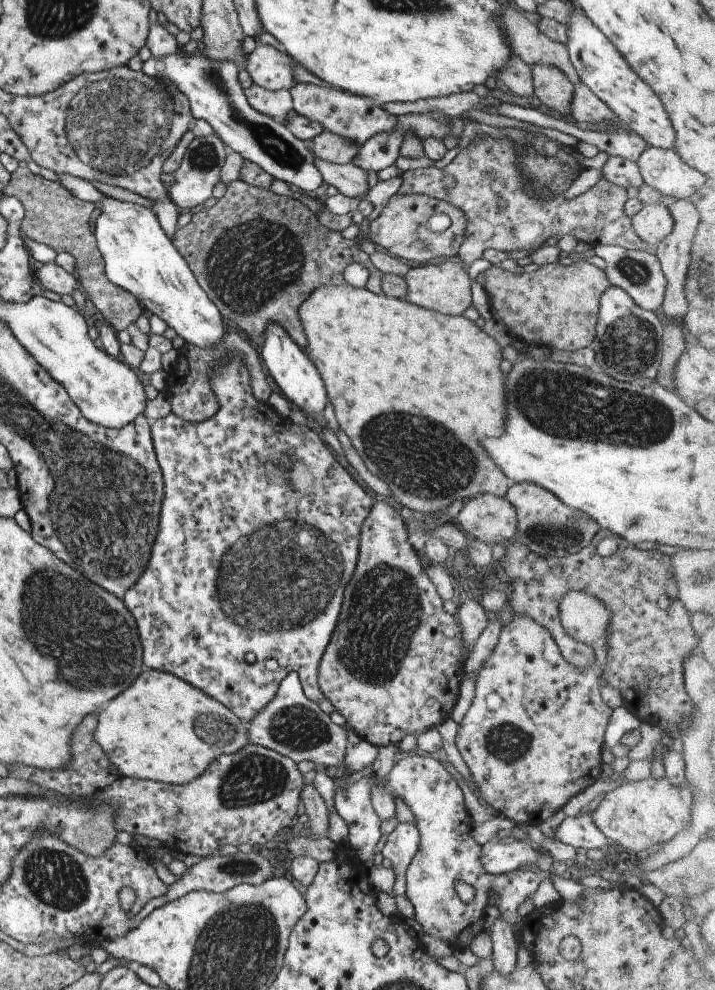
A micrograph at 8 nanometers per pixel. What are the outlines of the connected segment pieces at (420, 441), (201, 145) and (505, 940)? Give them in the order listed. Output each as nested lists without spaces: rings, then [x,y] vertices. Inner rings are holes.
[[[319,286],[313,290],[305,302],[297,308],[297,316],[307,340],[307,348],[304,352],[308,359],[315,365],[317,372],[326,390],[327,400],[333,406],[338,428],[349,438],[349,442],[357,455],[361,458],[368,472],[382,480],[390,490],[391,500],[399,502],[409,510],[433,514],[452,504],[454,501],[465,502],[478,494],[493,494],[503,497],[506,489],[514,482],[510,481],[495,466],[495,462],[486,454],[485,448],[481,446],[481,436],[497,436],[503,430],[505,420],[505,396],[503,396],[503,374],[499,364],[501,362],[501,348],[486,333],[483,333],[473,321],[469,321],[462,315],[444,315],[437,311],[421,308],[413,305],[407,300],[396,299],[385,294],[373,294],[364,288],[343,286]],[[447,428],[449,428],[449,460],[447,460]]]
[[[213,132],[205,137],[194,137],[189,142],[185,154],[179,163],[179,168],[172,174],[173,184],[167,186],[168,200],[180,208],[192,208],[203,202],[211,201],[211,190],[219,180],[219,171],[224,158],[228,155],[226,146]]]
[[[503,915],[493,920],[494,924],[488,929],[492,946],[491,962],[499,974],[511,974],[516,969],[517,942]]]

